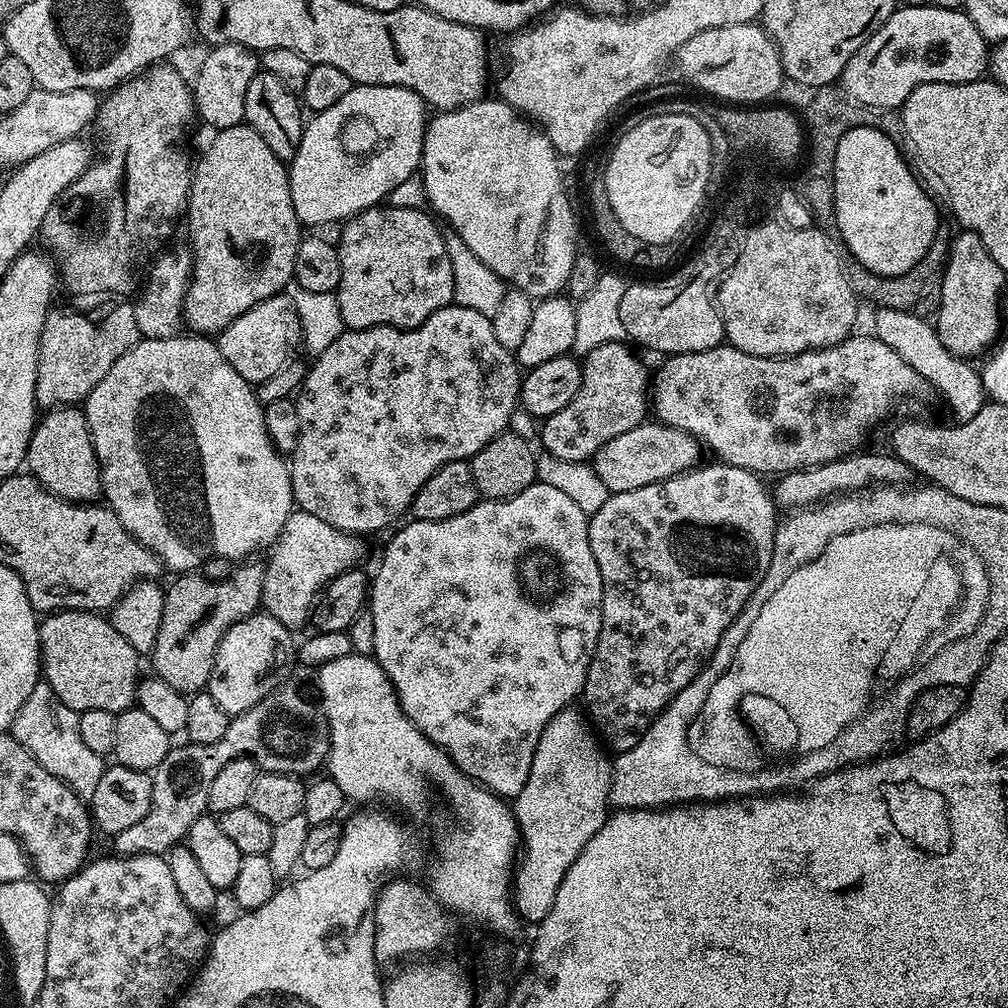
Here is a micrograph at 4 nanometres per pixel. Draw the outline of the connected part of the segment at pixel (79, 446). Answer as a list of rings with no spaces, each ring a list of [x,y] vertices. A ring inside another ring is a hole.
[[[61,406],[45,411],[37,419],[36,429],[32,432],[32,437],[30,438],[26,468],[48,491],[54,493],[55,496],[62,497],[63,500],[96,502],[101,499],[100,463],[92,445],[92,435],[88,429],[88,423],[79,407]]]

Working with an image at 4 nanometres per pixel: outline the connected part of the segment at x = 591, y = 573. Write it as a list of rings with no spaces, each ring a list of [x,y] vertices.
[[[537,482],[530,485],[526,490],[522,490],[522,494],[514,494],[514,498],[506,498],[505,500],[481,499],[473,508],[458,514],[454,518],[446,518],[445,520],[409,519],[410,522],[405,528],[397,527],[391,533],[391,535],[393,534],[392,541],[384,548],[384,557],[381,558],[380,565],[376,568],[376,577],[374,575],[371,577],[370,611],[374,618],[374,650],[372,651],[372,656],[390,678],[392,688],[396,692],[396,697],[406,714],[406,718],[410,718],[410,722],[414,722],[414,726],[418,726],[418,730],[422,730],[422,734],[426,734],[426,738],[430,738],[438,747],[443,748],[445,754],[471,780],[475,780],[478,784],[483,784],[485,788],[489,788],[496,796],[514,798],[520,793],[522,786],[526,786],[526,778],[530,778],[530,766],[534,762],[534,750],[538,750],[538,738],[542,738],[542,730],[546,730],[546,726],[550,722],[550,718],[554,718],[554,714],[558,714],[562,709],[569,707],[575,701],[572,699],[575,696],[577,699],[583,693],[586,674],[588,673],[588,667],[592,661],[592,655],[596,649],[598,634],[600,633],[600,603],[602,602],[602,574],[598,574],[598,562],[594,562],[594,550],[590,550],[590,538],[588,537],[589,519],[589,513],[580,509],[578,502],[573,502],[567,494],[562,494],[562,490],[554,490],[554,486]]]

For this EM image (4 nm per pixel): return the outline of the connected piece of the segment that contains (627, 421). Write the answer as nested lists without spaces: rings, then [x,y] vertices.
[[[606,342],[590,350],[582,360],[582,386],[578,394],[558,414],[543,417],[540,428],[540,440],[544,443],[543,451],[554,458],[562,458],[566,462],[588,462],[595,456],[606,442],[618,438],[618,434],[626,434],[626,430],[634,430],[634,426],[645,423],[650,412],[650,368],[643,364],[624,342]]]

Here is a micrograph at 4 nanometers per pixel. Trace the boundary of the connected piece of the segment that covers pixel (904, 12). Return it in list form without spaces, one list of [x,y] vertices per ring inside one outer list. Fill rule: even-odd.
[[[932,2],[912,4],[909,8],[897,7],[890,14],[887,22],[864,43],[862,50],[846,62],[846,70],[841,74],[839,83],[847,96],[858,102],[866,102],[866,106],[899,109],[918,86],[974,82],[985,75],[989,64],[990,44],[964,10],[946,10]]]

